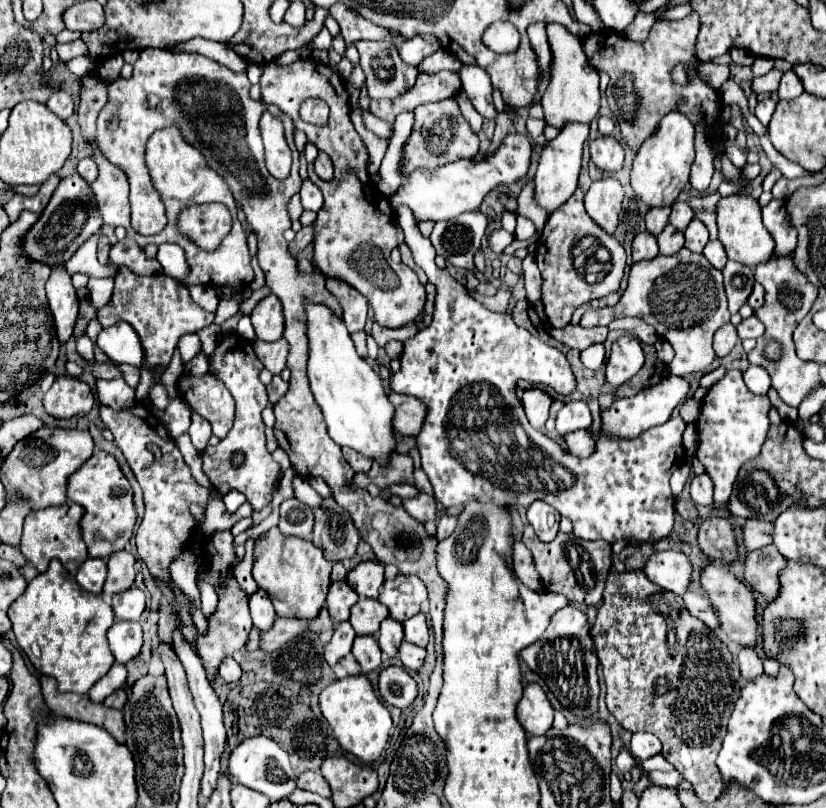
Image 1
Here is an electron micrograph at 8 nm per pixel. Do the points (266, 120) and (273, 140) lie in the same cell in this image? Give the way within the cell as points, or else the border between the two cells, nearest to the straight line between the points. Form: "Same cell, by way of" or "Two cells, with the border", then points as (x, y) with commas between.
Same cell, by way of (272, 130)

